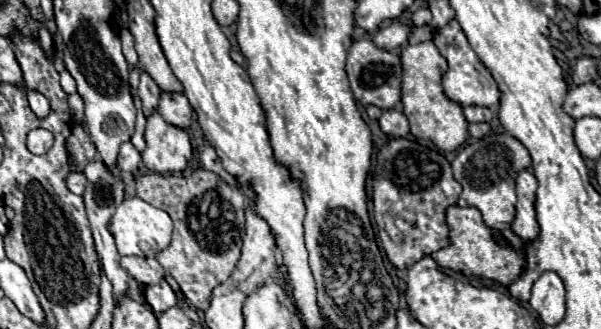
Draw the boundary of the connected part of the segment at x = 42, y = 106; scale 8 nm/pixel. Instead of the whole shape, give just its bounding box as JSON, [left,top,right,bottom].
[24,88,50,118]

